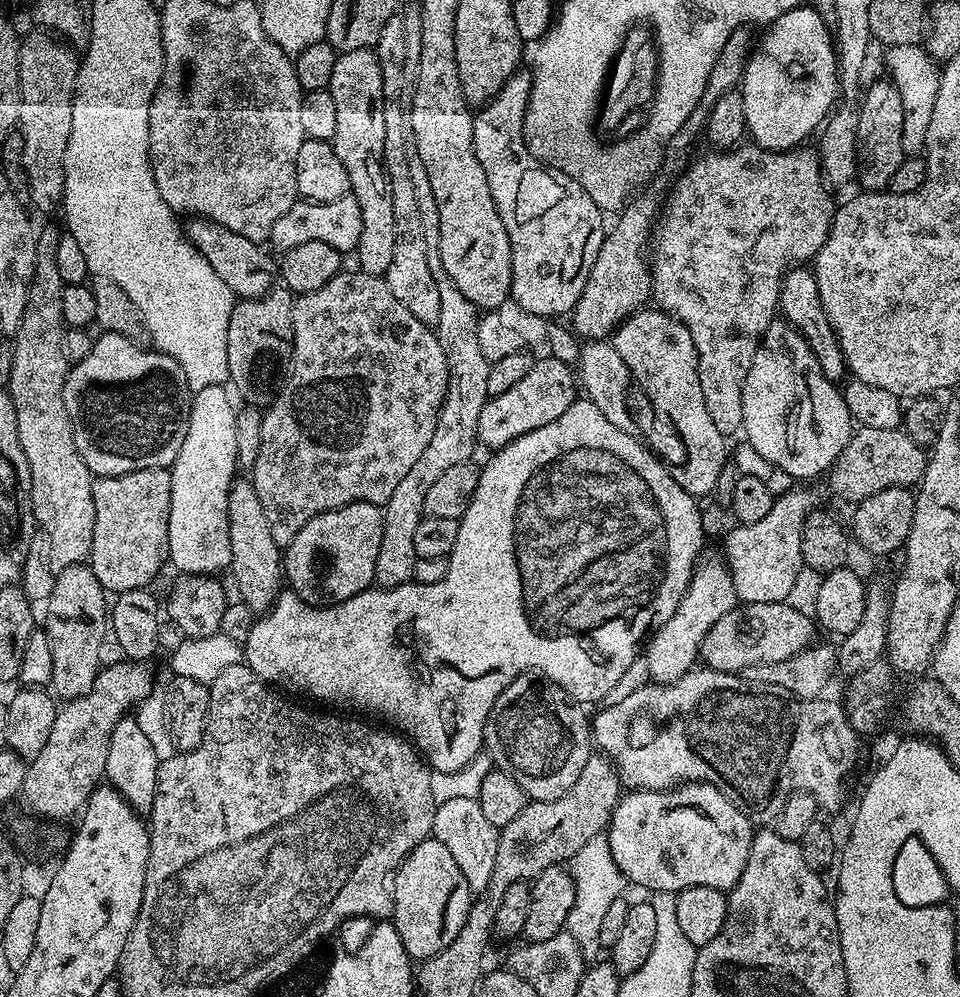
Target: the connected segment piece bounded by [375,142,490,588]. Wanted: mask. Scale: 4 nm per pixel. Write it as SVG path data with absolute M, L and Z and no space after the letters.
M412 142L406 146L406 166L410 166L410 178L414 181L414 195L422 217L426 262L430 262L430 274L434 274L434 283L438 285L438 322L434 325L434 331L442 346L442 354L446 354L448 389L438 426L434 426L434 438L430 438L430 446L422 450L422 458L414 462L410 474L406 474L406 478L398 482L394 494L390 494L387 504L383 505L382 546L378 550L375 578L375 583L381 588L397 588L412 580L417 561L414 554L414 533L418 531L418 522L425 517L426 493L441 474L450 470L450 466L466 464L473 459L472 451L478 448L478 414L482 414L482 406L486 406L490 399L486 390L490 364L486 354L478 350L478 322L481 313L470 302L470 298L466 298L466 294L462 294L462 290L458 290L458 286L450 282L450 274L446 274L446 266L442 266L442 254L438 250L438 205L434 203L434 190L430 190L430 178L426 178L426 166L422 166L416 145Z

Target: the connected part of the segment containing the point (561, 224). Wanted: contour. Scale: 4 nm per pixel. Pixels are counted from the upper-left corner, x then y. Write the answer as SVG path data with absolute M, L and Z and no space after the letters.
M528 78L520 79L507 80L498 95L473 115L474 150L478 154L478 162L482 162L482 170L486 170L486 182L490 182L490 198L494 198L494 206L510 238L511 299L514 304L516 300L522 311L529 312L532 316L564 318L571 313L578 298L582 298L582 286L586 286L586 278L590 278L590 266L594 266L594 258L598 258L598 250L602 250L606 235L606 216L596 205L594 198L590 198L588 191L574 182L574 178L552 171L547 164L530 154L524 141L524 119L532 82Z

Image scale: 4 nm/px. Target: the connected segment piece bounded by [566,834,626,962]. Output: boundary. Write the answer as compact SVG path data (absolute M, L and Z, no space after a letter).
M601 834L590 838L578 854L574 854L570 861L570 871L574 878L574 906L570 906L570 918L566 930L578 942L585 961L592 962L601 955L600 935L602 934L602 918L613 902L625 895L626 881L622 870L614 862L610 854L607 835Z

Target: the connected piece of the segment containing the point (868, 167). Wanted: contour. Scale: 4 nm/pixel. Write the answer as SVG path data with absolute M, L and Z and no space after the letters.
M891 79L876 80L867 85L860 105L858 134L856 135L856 175L859 187L865 192L883 192L889 187L898 171L898 166L906 158L902 146L904 133L904 107L902 94L893 86Z

